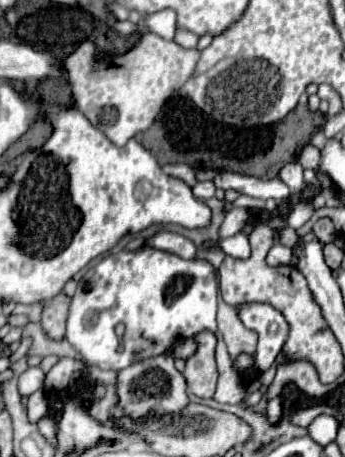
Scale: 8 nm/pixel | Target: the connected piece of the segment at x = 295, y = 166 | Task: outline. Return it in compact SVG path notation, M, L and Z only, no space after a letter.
M291 161L291 163L287 163L285 167L281 167L281 171L279 171L277 177L279 177L293 193L295 193L295 191L301 191L303 185L305 185L305 181L303 181L303 167L301 167L297 161Z

